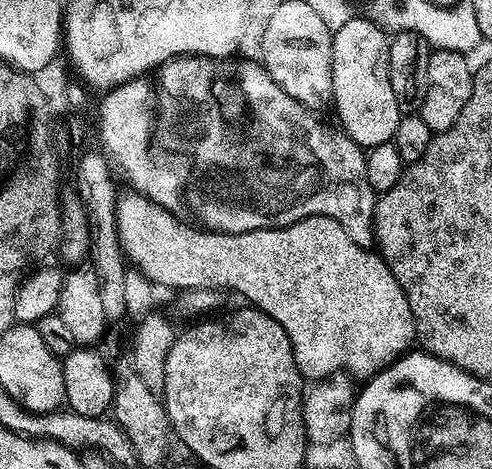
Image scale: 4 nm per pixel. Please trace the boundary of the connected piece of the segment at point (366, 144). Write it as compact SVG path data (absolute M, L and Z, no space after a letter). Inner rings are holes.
M350 16L343 27L333 34L333 100L332 108L337 108L337 117L341 120L340 128L345 136L355 144L371 150L376 145L382 145L393 140L396 127L403 116L399 103L395 99L395 91L391 91L391 75L389 74L389 43L386 30L382 29L376 20L368 21L365 17Z

